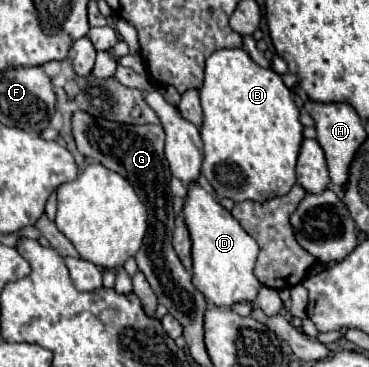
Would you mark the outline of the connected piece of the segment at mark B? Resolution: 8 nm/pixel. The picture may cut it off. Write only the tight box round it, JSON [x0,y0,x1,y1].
[199,49,303,201]

